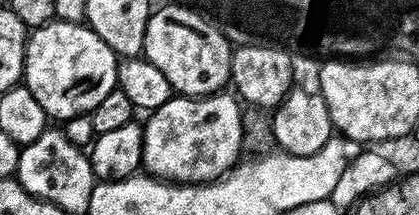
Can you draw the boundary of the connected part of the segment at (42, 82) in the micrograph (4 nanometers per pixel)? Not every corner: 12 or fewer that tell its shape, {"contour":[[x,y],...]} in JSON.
{"contour":[[86,24],[28,32],[22,84],[48,118],[90,115],[117,54]]}

